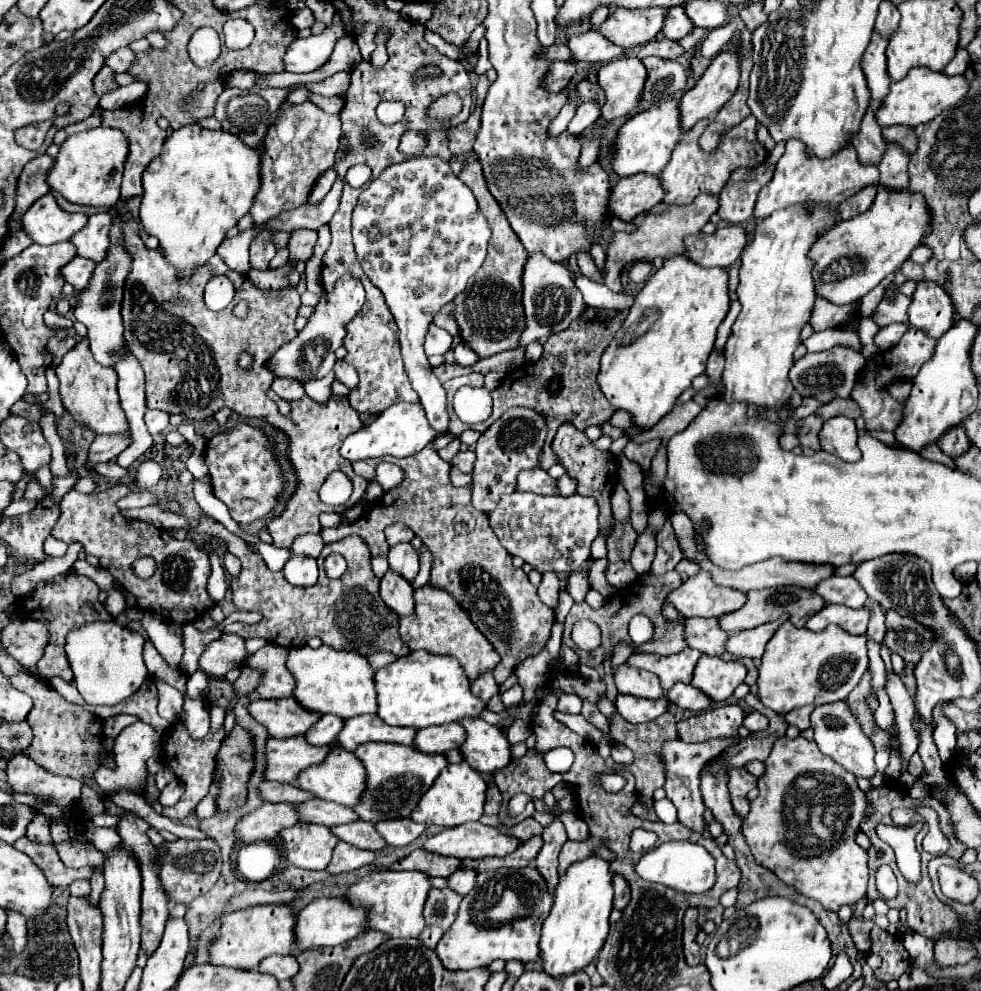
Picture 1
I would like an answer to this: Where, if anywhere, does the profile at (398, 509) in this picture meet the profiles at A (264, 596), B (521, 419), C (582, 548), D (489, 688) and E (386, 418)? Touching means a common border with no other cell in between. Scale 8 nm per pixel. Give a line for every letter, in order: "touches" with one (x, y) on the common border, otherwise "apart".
A: touches (364, 541)
B: touches (473, 506)
C: touches (498, 538)
D: touches (494, 677)
E: touches (392, 455)

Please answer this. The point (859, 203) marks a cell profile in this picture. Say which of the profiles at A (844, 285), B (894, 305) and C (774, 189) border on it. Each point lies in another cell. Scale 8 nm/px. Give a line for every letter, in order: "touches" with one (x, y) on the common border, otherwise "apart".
A: touches (864, 211)
B: apart
C: touches (857, 191)

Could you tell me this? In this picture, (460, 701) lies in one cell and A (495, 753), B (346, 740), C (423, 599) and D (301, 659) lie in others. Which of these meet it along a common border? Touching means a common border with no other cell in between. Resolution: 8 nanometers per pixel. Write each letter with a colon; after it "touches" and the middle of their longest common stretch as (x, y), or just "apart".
A: touches (468, 717)
B: touches (394, 725)
C: touches (445, 653)
D: touches (375, 691)

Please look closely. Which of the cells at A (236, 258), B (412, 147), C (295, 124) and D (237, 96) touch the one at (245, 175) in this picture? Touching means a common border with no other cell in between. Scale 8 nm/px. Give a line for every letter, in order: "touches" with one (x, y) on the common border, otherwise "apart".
A: touches (218, 245)
B: apart
C: touches (259, 182)
D: touches (240, 139)

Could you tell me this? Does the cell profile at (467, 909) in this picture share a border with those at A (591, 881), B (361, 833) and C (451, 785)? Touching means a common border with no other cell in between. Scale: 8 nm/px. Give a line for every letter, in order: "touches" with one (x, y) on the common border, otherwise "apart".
A: touches (542, 925)
B: apart
C: apart

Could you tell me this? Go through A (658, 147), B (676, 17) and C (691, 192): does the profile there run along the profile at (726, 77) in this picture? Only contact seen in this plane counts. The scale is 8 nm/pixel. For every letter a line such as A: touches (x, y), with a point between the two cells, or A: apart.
A: touches (680, 116)
B: apart
C: touches (697, 122)

